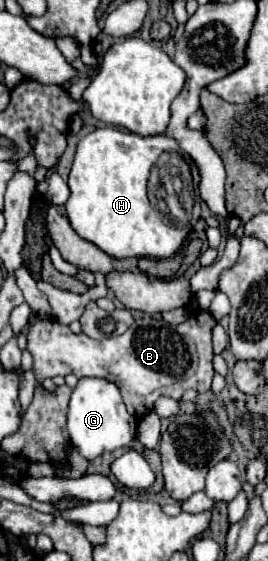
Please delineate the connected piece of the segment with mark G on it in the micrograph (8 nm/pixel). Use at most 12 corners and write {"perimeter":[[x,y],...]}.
{"perimeter":[[82,378],[70,444],[88,462],[130,444],[138,420],[112,382]]}

